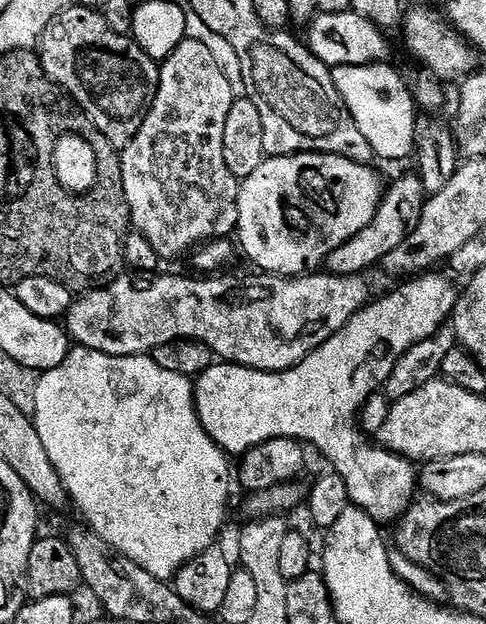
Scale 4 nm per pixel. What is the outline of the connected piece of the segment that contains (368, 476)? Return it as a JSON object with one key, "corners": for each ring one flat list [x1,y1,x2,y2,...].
{"corners":[[436,273,417,274,401,282,404,284,394,288,389,295,369,302,341,331,334,333,330,341,326,341,318,350,311,351,298,366,291,367,289,371,258,371,254,367,239,367,227,361,213,362,194,383,196,412,206,433,210,433,213,441,229,457,245,455,250,448,271,439,299,439,309,448,317,447,332,462,331,470,340,475,342,481,346,481,351,506,367,513,377,525,395,524,417,498,417,468,413,460,395,455,375,442,367,443,364,440,367,439,365,432,360,430,358,416,364,402,383,388,400,358,414,345,418,345,418,341,424,341,451,320,458,287,446,276,432,274]]}

